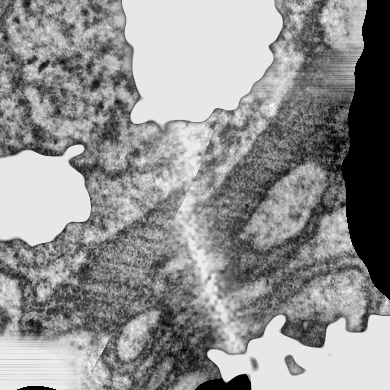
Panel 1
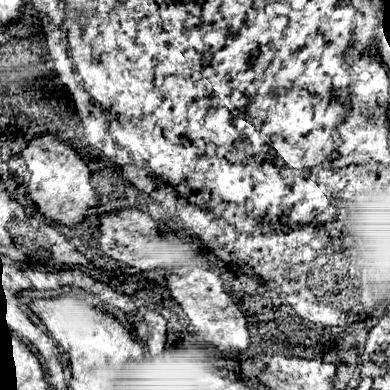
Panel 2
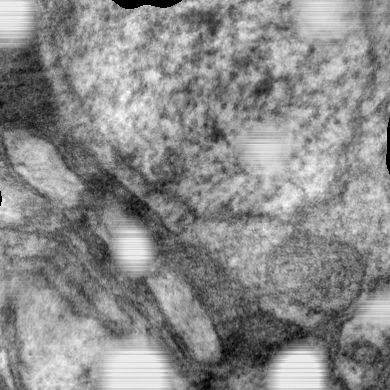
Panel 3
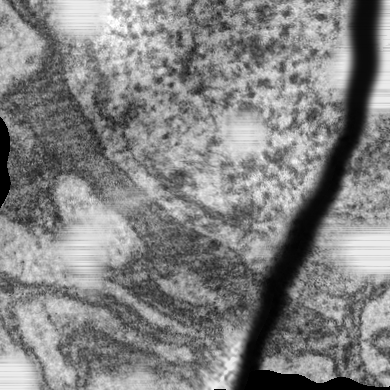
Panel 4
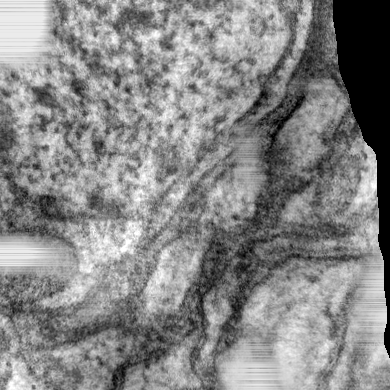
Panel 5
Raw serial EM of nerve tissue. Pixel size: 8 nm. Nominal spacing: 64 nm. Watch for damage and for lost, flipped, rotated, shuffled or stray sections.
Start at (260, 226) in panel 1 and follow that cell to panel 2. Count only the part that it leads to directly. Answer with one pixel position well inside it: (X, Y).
(59, 182)

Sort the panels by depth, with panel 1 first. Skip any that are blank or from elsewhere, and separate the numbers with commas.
1, 4, 3, 2, 5

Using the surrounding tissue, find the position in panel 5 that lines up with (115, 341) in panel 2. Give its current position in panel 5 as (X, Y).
(258, 315)

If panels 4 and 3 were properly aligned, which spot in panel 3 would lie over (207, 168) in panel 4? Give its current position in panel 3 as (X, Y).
(155, 141)

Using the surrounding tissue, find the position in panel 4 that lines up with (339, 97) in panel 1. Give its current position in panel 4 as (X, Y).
(47, 135)

